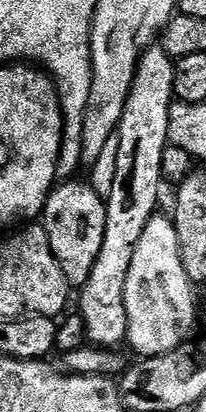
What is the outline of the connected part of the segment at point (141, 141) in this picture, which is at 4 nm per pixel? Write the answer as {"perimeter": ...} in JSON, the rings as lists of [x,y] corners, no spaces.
{"perimeter":[[[151,46],[142,53],[132,78],[128,102],[118,123],[116,139],[116,174],[108,182],[105,193],[106,225],[104,243],[88,282],[77,293],[77,315],[86,327],[87,341],[96,348],[117,349],[127,343],[128,314],[124,306],[124,286],[128,282],[128,266],[136,254],[136,242],[144,234],[144,226],[159,211],[158,195],[162,192],[164,150],[170,143],[168,122],[174,99],[174,62],[161,46]]]}

